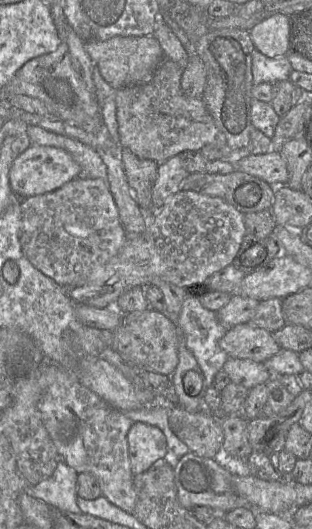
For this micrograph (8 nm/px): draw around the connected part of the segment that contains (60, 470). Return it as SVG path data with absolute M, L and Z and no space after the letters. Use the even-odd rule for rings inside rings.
M59 461L53 474L30 487L29 494L42 500L51 508L57 508L71 513L81 513L77 505L76 479L78 473L65 461Z

